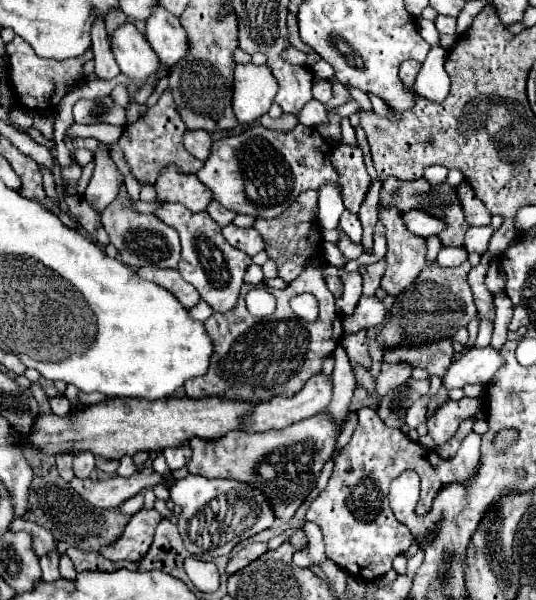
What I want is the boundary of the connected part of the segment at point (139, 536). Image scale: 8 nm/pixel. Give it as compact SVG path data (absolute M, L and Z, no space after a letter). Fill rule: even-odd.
M140 510L128 520L122 536L114 544L102 546L100 554L108 560L140 560L148 552L160 520L162 516L156 510Z

